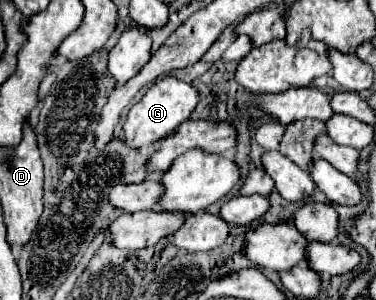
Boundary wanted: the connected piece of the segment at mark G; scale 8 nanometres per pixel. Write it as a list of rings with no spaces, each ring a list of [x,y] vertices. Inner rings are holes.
[[[172,75],[160,77],[146,91],[146,95],[128,111],[128,117],[126,117],[126,123],[124,123],[126,145],[140,149],[144,145],[150,145],[150,143],[160,141],[162,137],[170,135],[170,133],[174,133],[178,129],[178,125],[192,115],[198,101],[200,101],[200,91],[192,83],[186,83],[186,81],[172,77]]]

